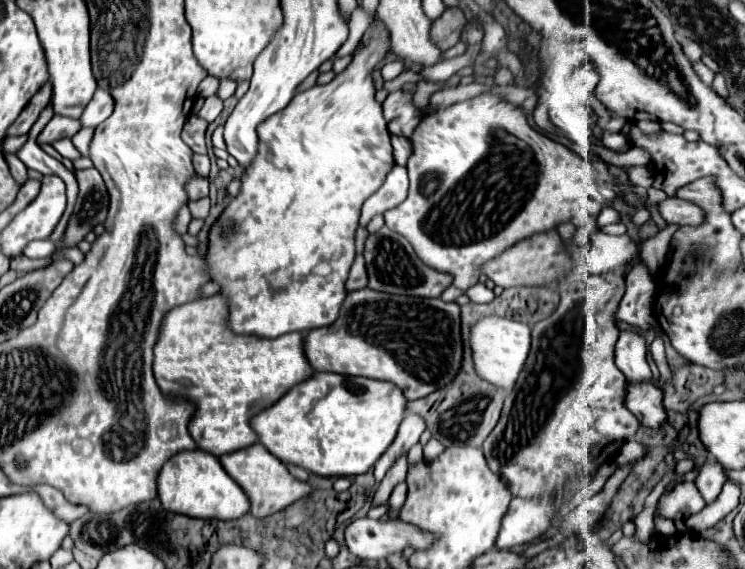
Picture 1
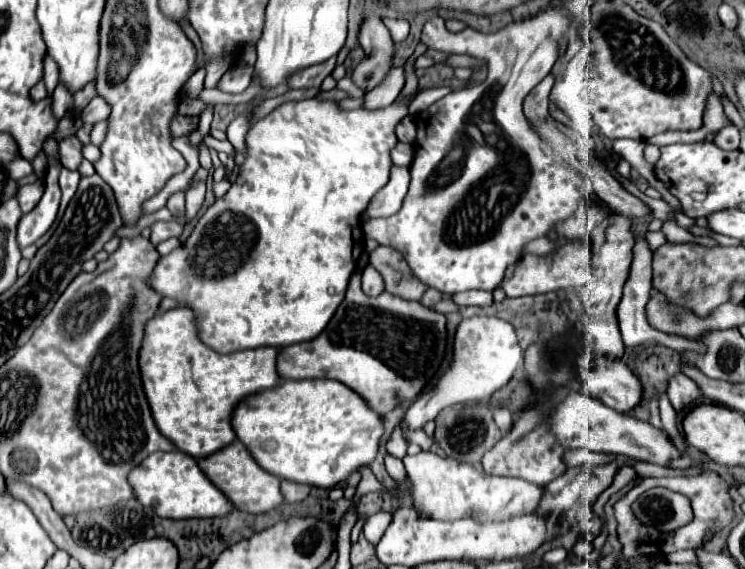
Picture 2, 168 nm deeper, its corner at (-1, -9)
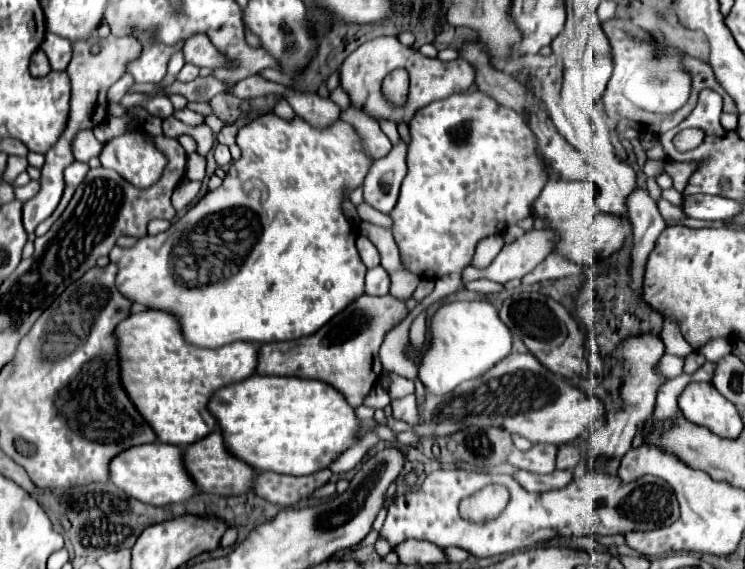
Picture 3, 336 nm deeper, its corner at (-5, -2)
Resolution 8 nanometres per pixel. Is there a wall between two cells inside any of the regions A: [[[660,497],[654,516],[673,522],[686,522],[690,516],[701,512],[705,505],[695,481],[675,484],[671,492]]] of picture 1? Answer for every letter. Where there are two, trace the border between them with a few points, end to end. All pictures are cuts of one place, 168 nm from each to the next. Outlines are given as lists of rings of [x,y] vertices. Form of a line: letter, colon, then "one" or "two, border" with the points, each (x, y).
A: one

